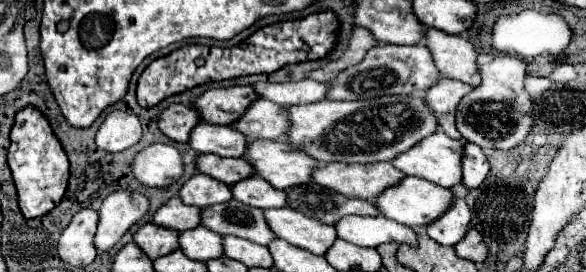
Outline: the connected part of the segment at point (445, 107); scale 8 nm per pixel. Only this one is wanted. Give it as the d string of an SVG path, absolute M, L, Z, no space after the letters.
M440 79L438 85L434 85L432 89L426 91L426 101L428 101L430 109L436 113L438 121L440 121L440 129L452 139L462 137L456 129L456 107L462 101L462 97L468 95L472 89L474 89L472 85L466 85L462 81Z

